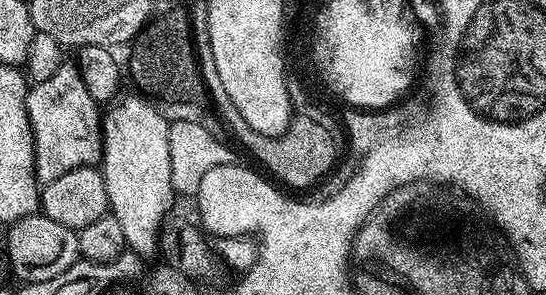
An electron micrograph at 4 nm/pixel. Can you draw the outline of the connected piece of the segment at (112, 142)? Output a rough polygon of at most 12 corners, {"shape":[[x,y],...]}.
{"shape":[[105,109],[100,171],[127,249],[149,258],[176,199],[170,120]]}

